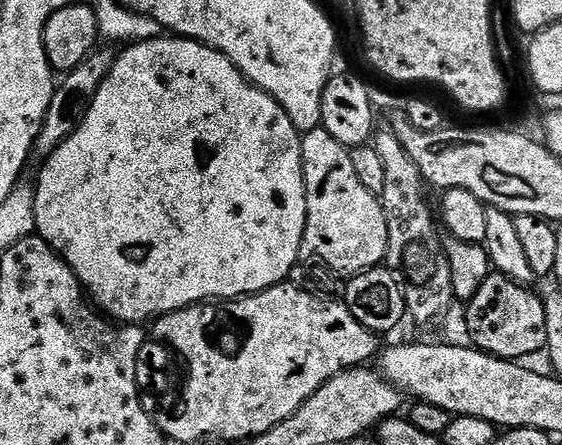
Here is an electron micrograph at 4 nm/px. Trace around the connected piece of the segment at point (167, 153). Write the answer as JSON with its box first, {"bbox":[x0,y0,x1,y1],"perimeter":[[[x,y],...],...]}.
{"bbox":[34,37,307,325],"perimeter":[[[160,37],[150,39],[144,43],[132,43],[124,46],[115,56],[115,63],[109,69],[105,81],[101,81],[101,89],[97,89],[97,97],[93,97],[93,105],[89,105],[89,113],[81,121],[77,130],[52,153],[42,160],[43,168],[39,171],[39,183],[34,184],[35,189],[35,230],[39,238],[44,239],[51,248],[63,258],[73,269],[73,273],[79,279],[79,286],[89,296],[90,302],[104,316],[110,317],[119,325],[143,325],[148,321],[154,321],[161,315],[168,315],[170,311],[179,311],[183,307],[190,307],[204,301],[230,301],[242,299],[249,295],[256,295],[258,291],[264,291],[270,287],[276,287],[290,276],[291,271],[300,262],[299,250],[307,224],[307,194],[305,193],[305,181],[303,180],[303,158],[301,157],[301,145],[303,140],[301,132],[289,121],[285,109],[276,99],[269,97],[260,87],[254,87],[220,51],[214,51],[204,43],[198,43],[195,39],[182,37]]]}

